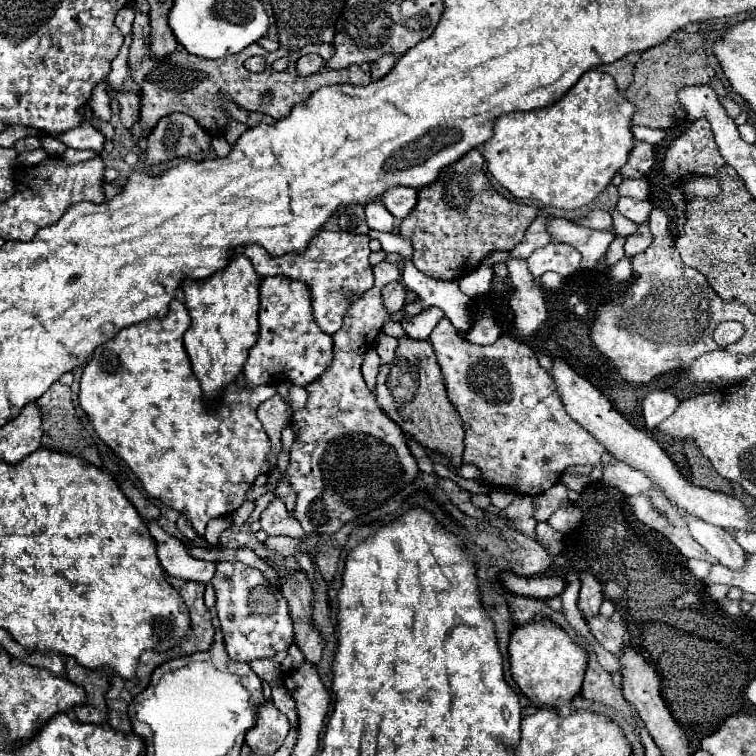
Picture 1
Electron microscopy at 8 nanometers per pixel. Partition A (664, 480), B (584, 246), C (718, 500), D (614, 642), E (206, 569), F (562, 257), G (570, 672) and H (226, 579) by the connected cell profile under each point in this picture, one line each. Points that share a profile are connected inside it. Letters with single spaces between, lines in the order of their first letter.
A C
B
D
E
F
G
H

